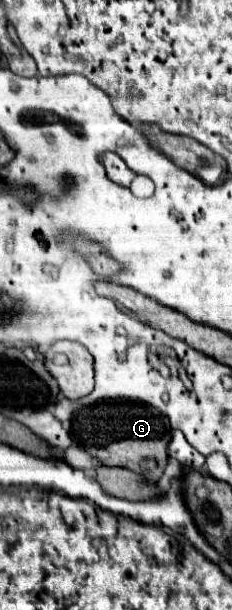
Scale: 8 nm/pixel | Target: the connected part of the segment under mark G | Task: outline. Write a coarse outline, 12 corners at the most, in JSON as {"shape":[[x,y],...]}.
{"shape":[[130,400],[72,414],[72,436],[104,466],[160,480],[164,414]]}

